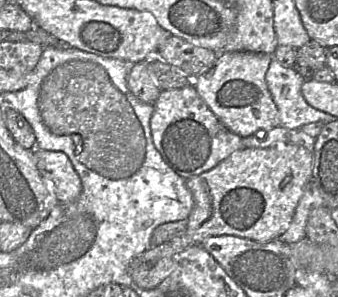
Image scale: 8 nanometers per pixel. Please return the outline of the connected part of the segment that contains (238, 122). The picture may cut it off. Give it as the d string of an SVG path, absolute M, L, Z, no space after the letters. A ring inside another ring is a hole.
M224 51L218 53L209 70L192 78L198 94L210 110L223 125L242 138L279 125L279 110L265 79L273 59L273 54Z

